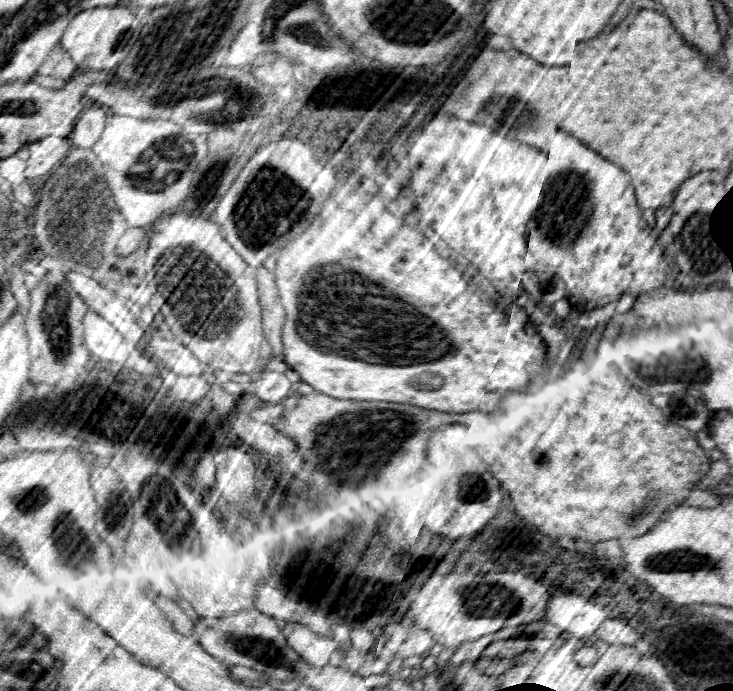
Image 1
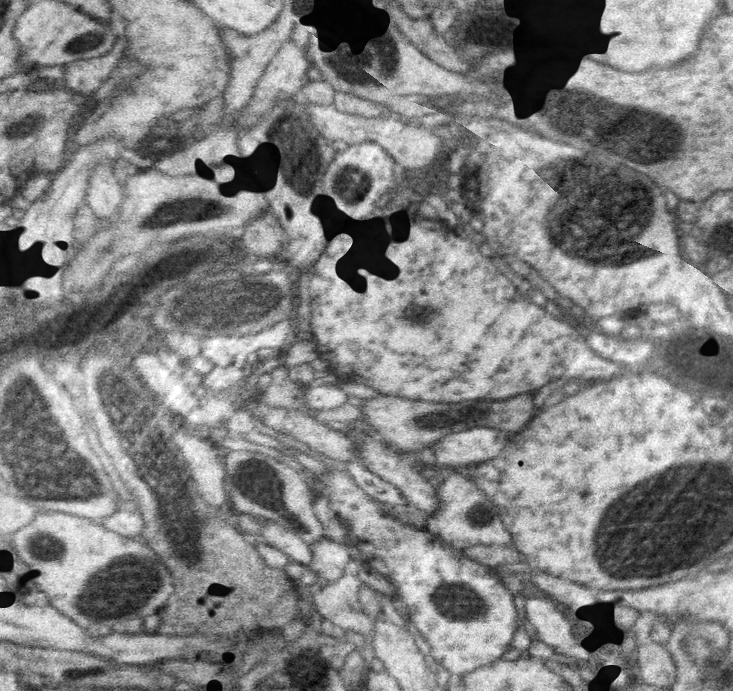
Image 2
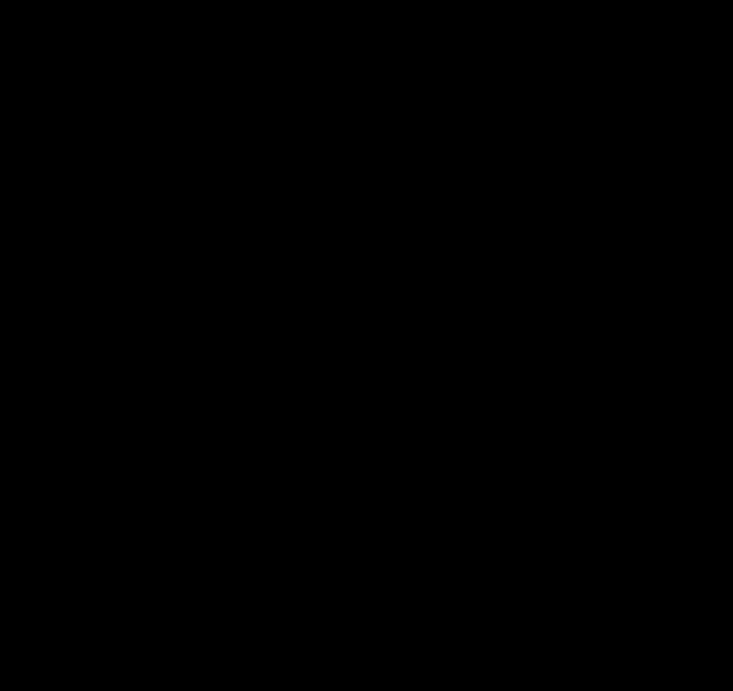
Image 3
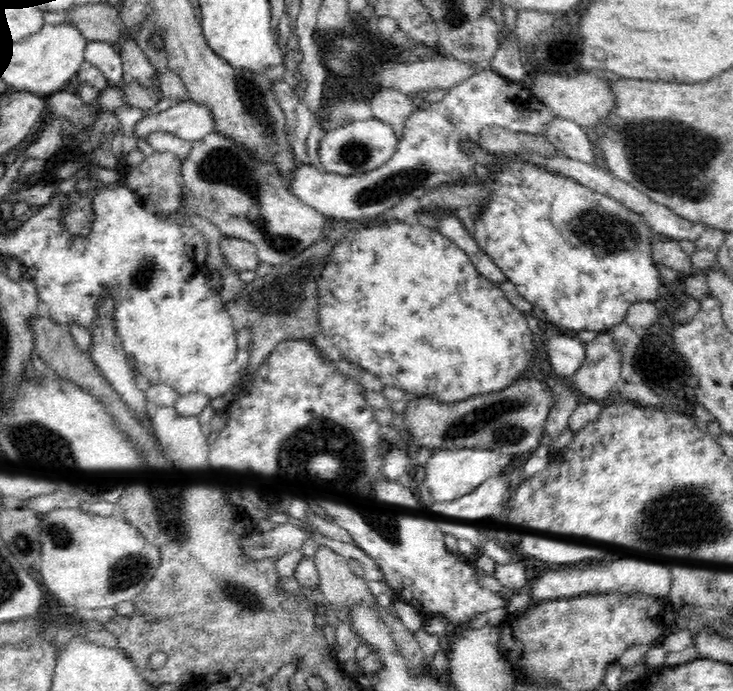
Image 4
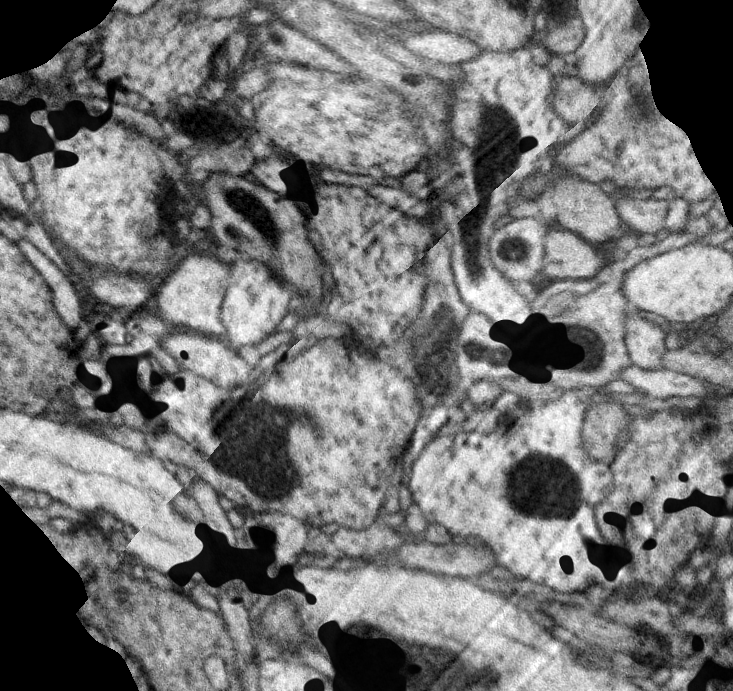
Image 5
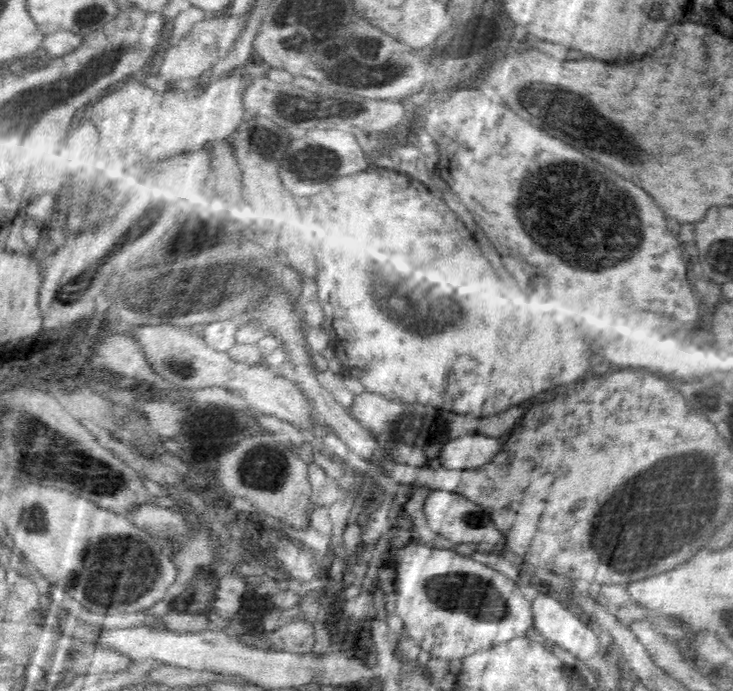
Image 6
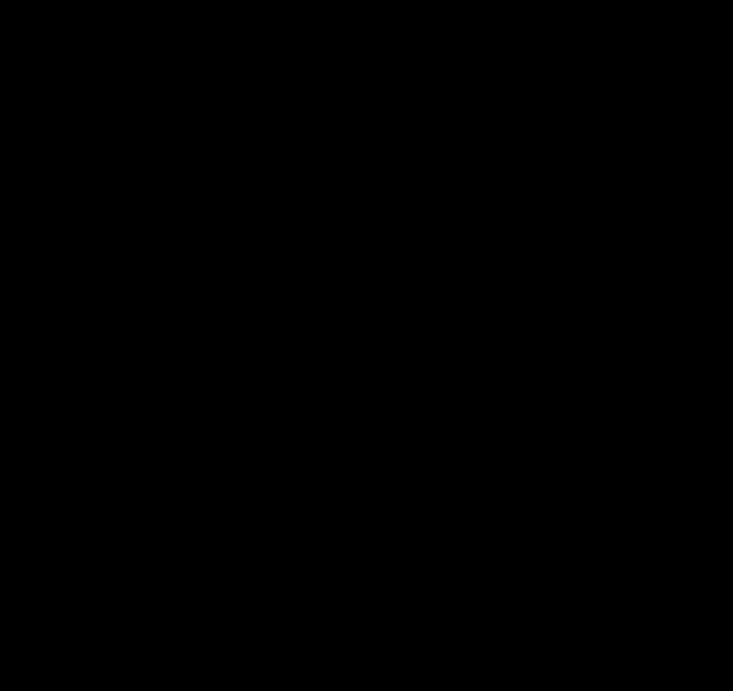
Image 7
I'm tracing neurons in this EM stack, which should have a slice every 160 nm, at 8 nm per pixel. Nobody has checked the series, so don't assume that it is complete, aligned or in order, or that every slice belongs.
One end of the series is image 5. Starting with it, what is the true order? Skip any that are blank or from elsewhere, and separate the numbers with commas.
5, 4, 2, 6, 1

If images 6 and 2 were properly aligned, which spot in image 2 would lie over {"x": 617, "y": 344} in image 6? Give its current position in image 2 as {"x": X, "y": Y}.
{"x": 626, "y": 347}

